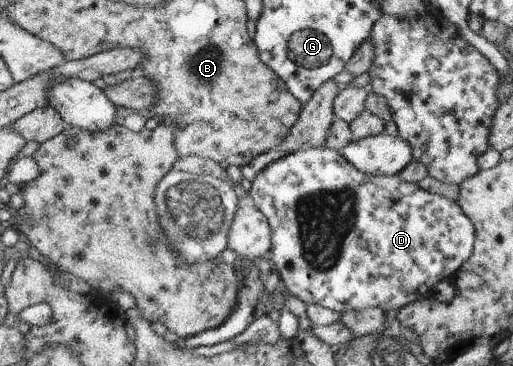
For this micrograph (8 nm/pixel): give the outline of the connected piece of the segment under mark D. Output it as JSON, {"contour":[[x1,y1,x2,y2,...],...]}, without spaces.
{"contour":[[327,147,306,148,286,154,264,166,250,183,248,195,253,200,253,206,265,216,271,228,271,259,267,265,272,266,279,274,289,294,305,304,316,304,338,313,363,308,379,308,382,311,398,310,410,302,432,296,433,286,441,280,452,280,472,251,474,228,458,203,423,190,417,186,417,183,407,183,401,180,398,174,389,176,363,174,355,170,338,151]]}

